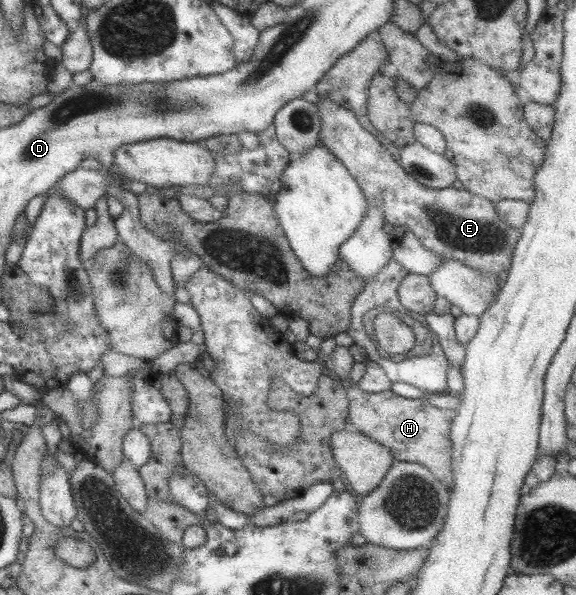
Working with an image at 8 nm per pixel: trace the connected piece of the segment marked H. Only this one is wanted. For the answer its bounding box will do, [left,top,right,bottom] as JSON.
[346,383,457,489]

